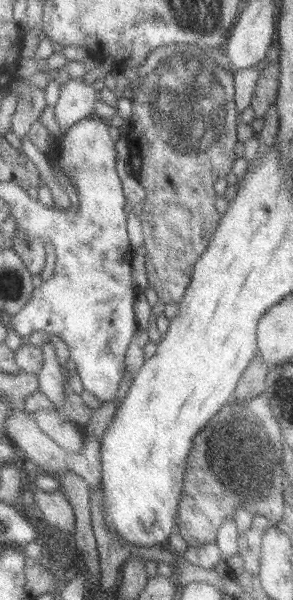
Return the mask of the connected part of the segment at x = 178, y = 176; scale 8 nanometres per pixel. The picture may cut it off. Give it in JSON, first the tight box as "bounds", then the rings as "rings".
{"bounds":[127,48,241,305],"rings":[[[198,48],[179,49],[178,53],[165,58],[150,73],[142,76],[130,99],[127,170],[146,194],[142,209],[136,216],[142,226],[147,287],[155,291],[157,301],[162,305],[181,300],[192,268],[206,250],[219,221],[213,185],[216,179],[224,178],[231,171],[232,161],[236,158],[236,126],[241,123],[233,100],[232,77],[230,71],[221,68]]]}

